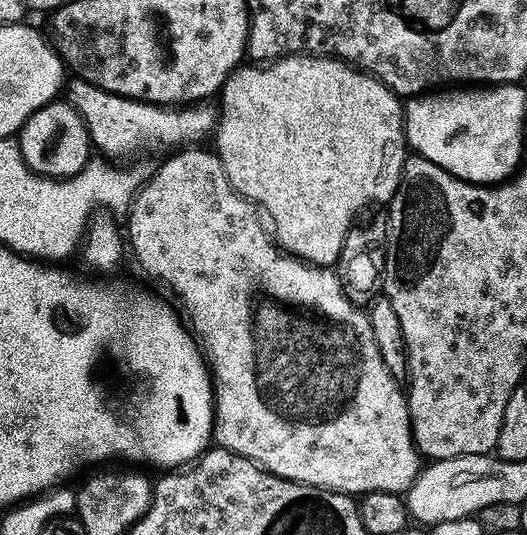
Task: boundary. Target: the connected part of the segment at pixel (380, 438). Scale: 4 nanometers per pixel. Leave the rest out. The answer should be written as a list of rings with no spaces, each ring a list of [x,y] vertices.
[[[181,149],[170,154],[170,159],[150,179],[148,176],[142,182],[141,189],[133,198],[133,204],[127,212],[127,243],[131,248],[131,255],[137,258],[137,263],[147,278],[154,279],[155,282],[170,287],[175,294],[181,295],[180,310],[187,316],[188,326],[205,356],[213,384],[212,438],[216,446],[225,447],[239,457],[250,459],[253,463],[258,463],[263,470],[284,479],[303,485],[315,485],[319,489],[338,491],[344,495],[360,497],[368,491],[408,492],[409,486],[417,479],[417,472],[423,466],[423,459],[413,444],[406,392],[399,379],[388,371],[387,365],[380,357],[368,314],[358,304],[349,300],[347,293],[341,288],[341,280],[338,279],[336,270],[315,267],[312,263],[281,250],[270,228],[263,222],[258,208],[229,184],[219,157],[212,150],[195,150],[199,149]]]

